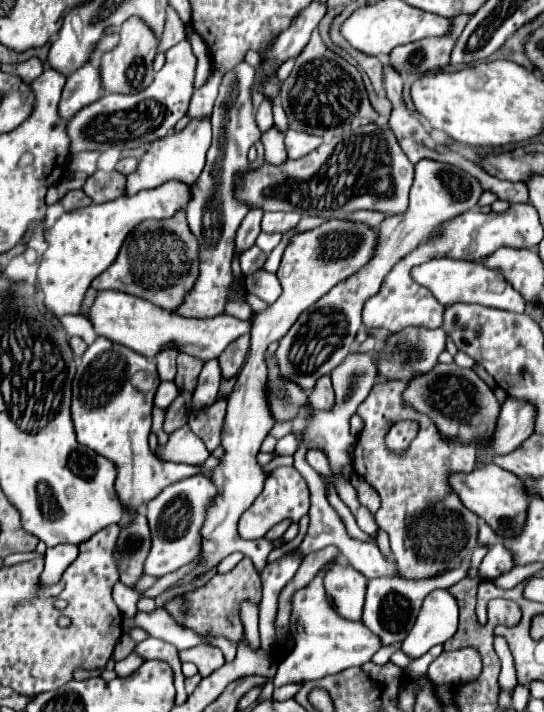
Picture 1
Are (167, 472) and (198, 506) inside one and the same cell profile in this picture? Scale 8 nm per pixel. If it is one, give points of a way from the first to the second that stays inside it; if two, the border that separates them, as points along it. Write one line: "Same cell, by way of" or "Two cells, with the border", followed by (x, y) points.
Two cells, with the border (145, 506), (172, 483), (177, 483), (186, 477), (198, 473), (210, 472)

